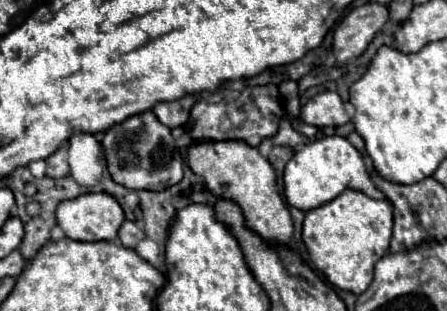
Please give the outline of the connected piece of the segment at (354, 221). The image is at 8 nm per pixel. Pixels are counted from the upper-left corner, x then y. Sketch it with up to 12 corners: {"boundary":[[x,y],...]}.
{"boundary":[[346,190],[308,210],[302,240],[360,294],[392,236],[392,202]]}

